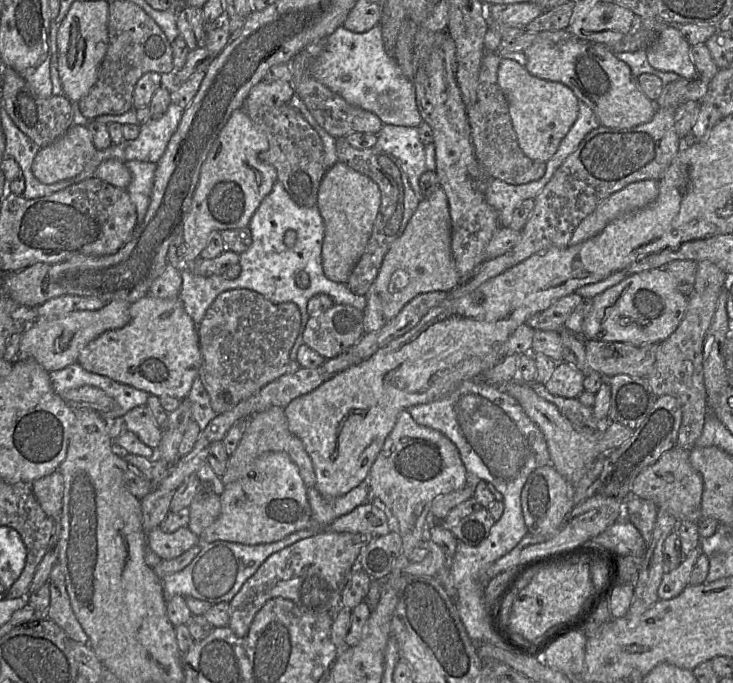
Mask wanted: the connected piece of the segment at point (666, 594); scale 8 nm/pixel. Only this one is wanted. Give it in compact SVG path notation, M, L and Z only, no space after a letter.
M699 547L693 549L676 569L663 574L658 588L659 599L670 600L682 593L689 585L692 569L701 554Z

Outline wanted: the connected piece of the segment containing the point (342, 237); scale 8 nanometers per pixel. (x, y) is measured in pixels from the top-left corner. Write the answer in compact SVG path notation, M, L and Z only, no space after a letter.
M339 161L326 171L319 186L317 207L324 223L321 259L328 279L347 283L370 238L380 203L380 189L368 176Z

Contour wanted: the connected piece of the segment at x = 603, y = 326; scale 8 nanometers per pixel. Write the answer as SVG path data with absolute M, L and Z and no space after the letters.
M665 268L633 274L592 301L592 309L583 322L582 337L635 346L664 342L684 318L688 303L687 296L678 290L675 278Z

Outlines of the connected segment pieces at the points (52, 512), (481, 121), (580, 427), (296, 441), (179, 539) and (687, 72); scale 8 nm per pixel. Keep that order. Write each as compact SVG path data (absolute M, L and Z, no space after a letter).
M56 470L32 483L32 490L44 512L61 523L63 503L63 476Z
M486 51L483 55L479 71L477 102L467 108L471 139L476 159L486 174L511 185L527 184L544 176L546 163L528 158L518 144L509 104L498 83L501 61L499 53Z
M534 381L531 387L536 394L554 404L558 410L572 423L575 430L581 433L589 441L599 441L603 432L611 423L609 417L598 419L592 407L583 405L577 398L564 398L552 395L544 384Z
M272 407L246 419L248 419L246 430L243 433L236 450L229 456L226 471L224 475L221 476L224 485L246 476L249 474L249 471L253 471L253 462L261 454L265 452L285 452L297 465L306 487L311 488L315 486L316 474L311 458L305 450L303 442L289 430L283 407Z
M160 526L146 533L147 546L150 547L162 560L170 560L197 545L199 536L189 527L181 527L175 532L166 533Z
M667 25L646 50L646 56L656 70L672 72L689 80L698 77L690 49L678 26Z

